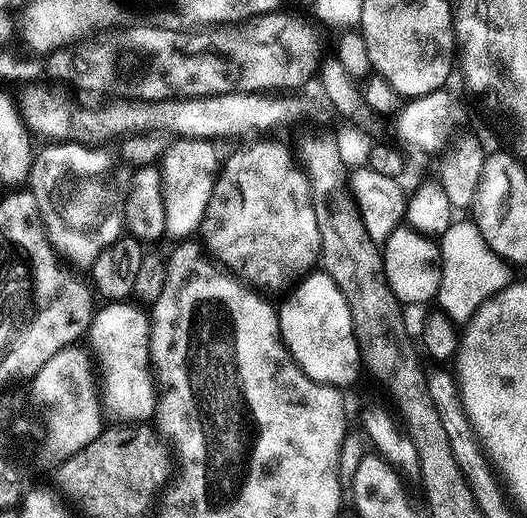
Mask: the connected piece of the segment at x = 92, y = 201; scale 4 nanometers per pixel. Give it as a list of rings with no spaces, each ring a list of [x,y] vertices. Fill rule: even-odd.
[[[82,142],[44,146],[47,147],[31,162],[29,189],[37,200],[47,239],[64,263],[90,268],[100,252],[109,248],[125,230],[120,191],[118,194],[107,183],[111,158],[103,151],[106,149],[92,148]]]

